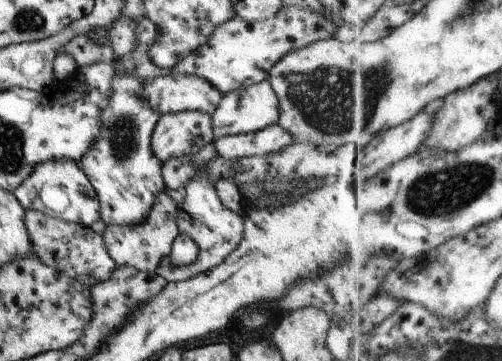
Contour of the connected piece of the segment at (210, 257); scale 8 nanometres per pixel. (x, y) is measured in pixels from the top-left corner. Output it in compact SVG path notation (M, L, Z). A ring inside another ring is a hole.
M212 144L204 146L193 155L194 165L200 170L183 188L183 203L178 205L176 212L176 227L178 234L184 234L195 243L197 256L188 265L172 265L169 257L163 257L154 270L166 282L184 281L199 272L205 272L207 268L217 266L219 262L225 260L225 256L239 244L241 234L243 234L243 217L231 212L217 198L214 183L206 177L206 162L212 161L217 155Z

